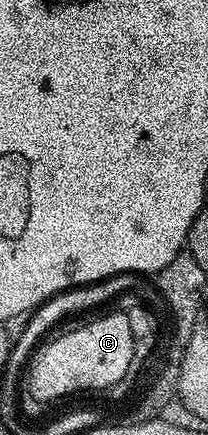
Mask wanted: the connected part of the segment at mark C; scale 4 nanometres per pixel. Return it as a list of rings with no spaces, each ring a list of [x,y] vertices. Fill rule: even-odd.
[[[121,311],[101,315],[74,331],[65,331],[58,339],[42,342],[31,356],[32,390],[48,401],[73,395],[76,391],[97,391],[123,379],[132,361],[132,335],[128,317]]]

